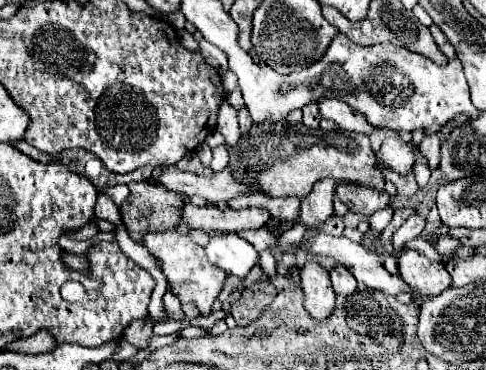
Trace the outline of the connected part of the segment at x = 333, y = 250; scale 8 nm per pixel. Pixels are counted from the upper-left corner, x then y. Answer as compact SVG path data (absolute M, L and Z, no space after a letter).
M318 233L318 235L312 235L308 241L302 241L302 245L306 245L310 251L318 253L318 255L328 255L332 259L336 259L338 263L342 263L344 267L352 269L352 275L356 277L358 283L366 285L366 287L372 287L372 289L380 289L384 291L386 295L398 295L398 293L408 293L412 299L416 297L416 291L404 283L404 279L400 275L392 275L386 271L386 267L382 265L382 261L378 259L376 253L364 249L360 243L354 243L346 237L330 237L330 235L324 235L324 233Z

